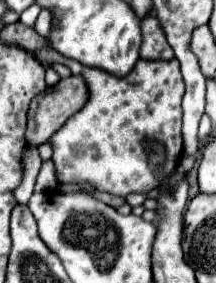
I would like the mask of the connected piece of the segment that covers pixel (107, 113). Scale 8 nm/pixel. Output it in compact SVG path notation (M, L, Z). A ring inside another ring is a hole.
M45 47L35 51L36 57L67 65L71 73L81 75L87 83L89 99L81 111L77 111L53 137L53 163L59 183L89 183L97 191L127 197L129 193L149 193L159 187L159 175L153 175L147 165L147 153L143 149L145 137L159 139L167 149L169 171L175 169L183 139L181 139L181 95L185 83L179 71L177 59L171 61L147 61L139 59L125 79L113 79L105 71L89 71L57 51Z

